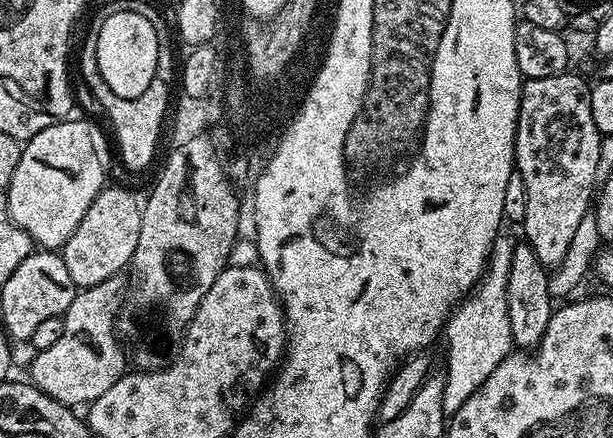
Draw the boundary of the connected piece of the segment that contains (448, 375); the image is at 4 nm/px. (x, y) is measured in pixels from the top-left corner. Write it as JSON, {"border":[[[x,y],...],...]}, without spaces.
{"border":[[[506,234],[497,235],[482,277],[471,293],[453,307],[446,324],[448,356],[443,386],[443,412],[446,416],[456,412],[514,348],[506,305],[506,283],[515,243],[515,239]]]}

